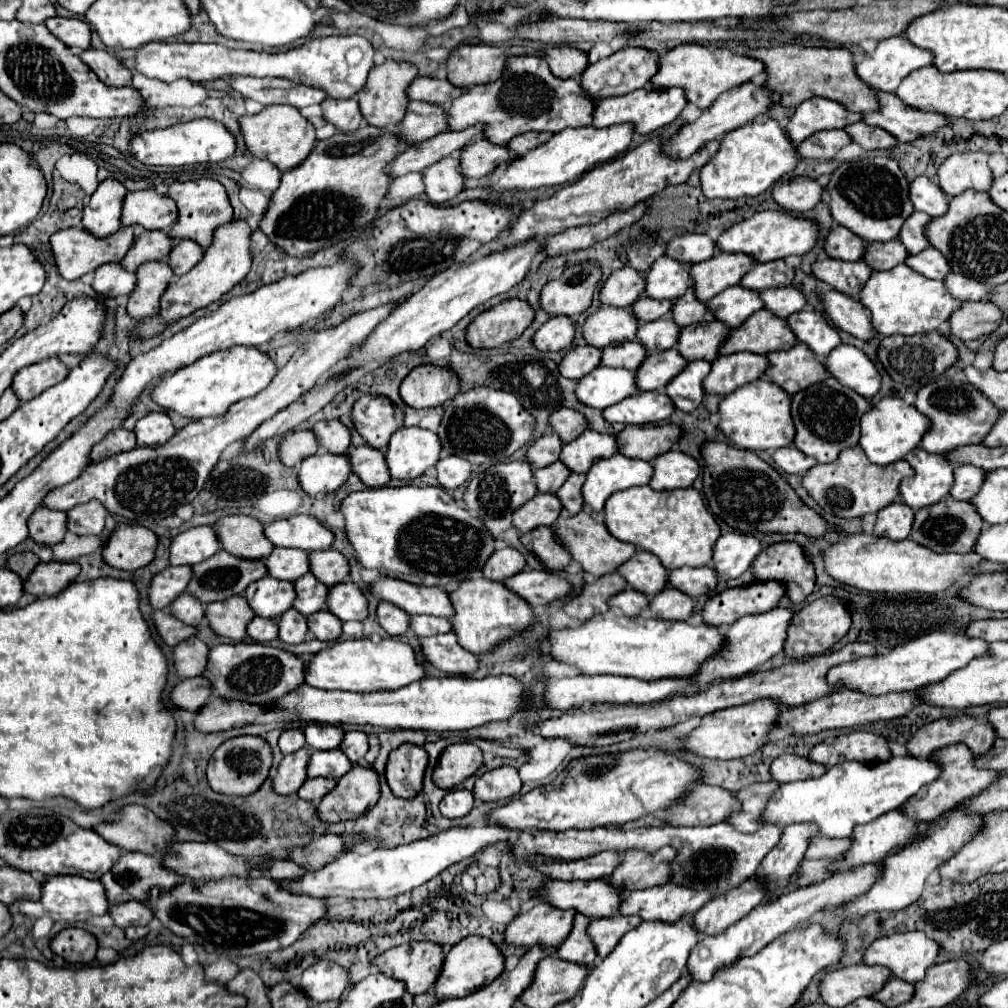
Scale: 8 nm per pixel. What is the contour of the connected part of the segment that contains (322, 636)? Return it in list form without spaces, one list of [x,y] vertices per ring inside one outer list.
[[[316,611],[308,615],[308,629],[320,641],[336,641],[342,635],[342,621],[330,611]]]

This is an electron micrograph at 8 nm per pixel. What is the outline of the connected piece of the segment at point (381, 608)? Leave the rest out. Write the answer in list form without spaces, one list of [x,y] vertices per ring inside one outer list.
[[[382,601],[376,609],[376,619],[378,619],[380,627],[392,637],[402,635],[402,633],[408,631],[408,615],[392,603]]]

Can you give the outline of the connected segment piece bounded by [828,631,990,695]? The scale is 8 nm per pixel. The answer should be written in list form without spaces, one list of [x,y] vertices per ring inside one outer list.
[[[936,631],[922,635],[906,645],[892,649],[888,655],[878,655],[872,659],[856,659],[850,663],[836,665],[828,671],[830,683],[842,683],[848,689],[864,691],[870,695],[884,695],[890,691],[916,691],[916,687],[928,687],[930,683],[940,683],[952,671],[966,667],[974,657],[988,655],[988,643],[984,639],[972,639],[966,633]]]

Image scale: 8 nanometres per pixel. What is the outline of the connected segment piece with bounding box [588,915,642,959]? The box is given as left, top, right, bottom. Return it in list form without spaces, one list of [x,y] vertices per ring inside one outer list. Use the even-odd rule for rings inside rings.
[[[614,915],[614,917],[604,917],[604,919],[592,919],[592,923],[588,927],[588,935],[594,941],[598,955],[604,959],[606,955],[612,953],[612,949],[618,945],[618,941],[630,929],[636,929],[640,923],[642,923],[642,919],[624,917],[624,915]]]

